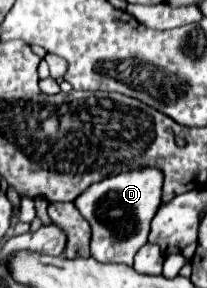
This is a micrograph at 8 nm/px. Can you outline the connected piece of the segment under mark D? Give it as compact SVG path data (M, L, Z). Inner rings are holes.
M140 168L108 176L102 182L86 188L76 200L76 208L88 220L92 228L90 254L102 263L117 263L133 266L136 252L146 244L150 222L162 202L162 170L160 168Z

